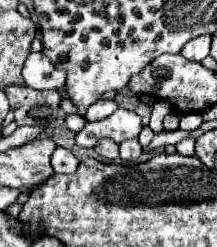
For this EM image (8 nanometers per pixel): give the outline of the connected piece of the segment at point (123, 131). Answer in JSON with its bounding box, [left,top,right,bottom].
[75,107,141,147]

